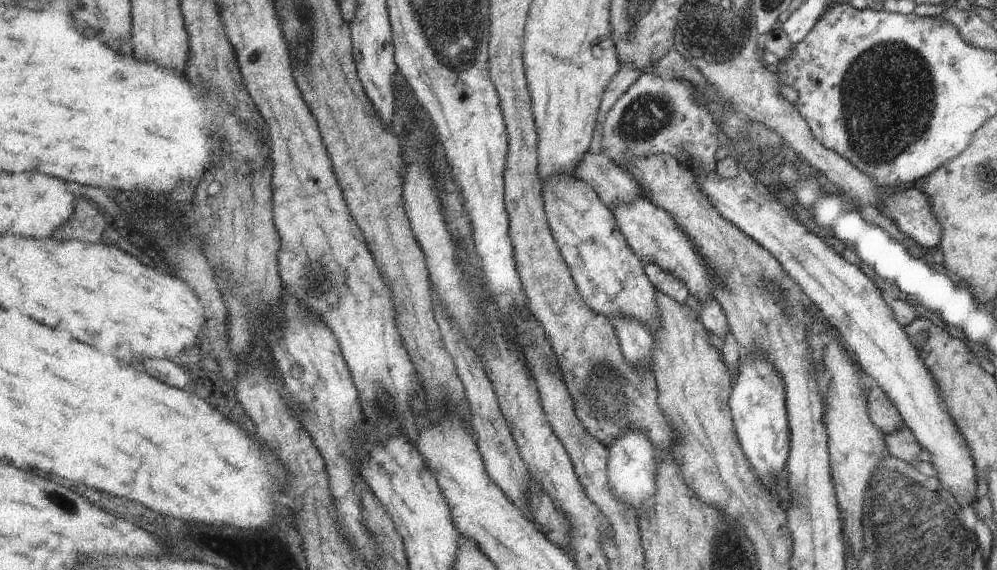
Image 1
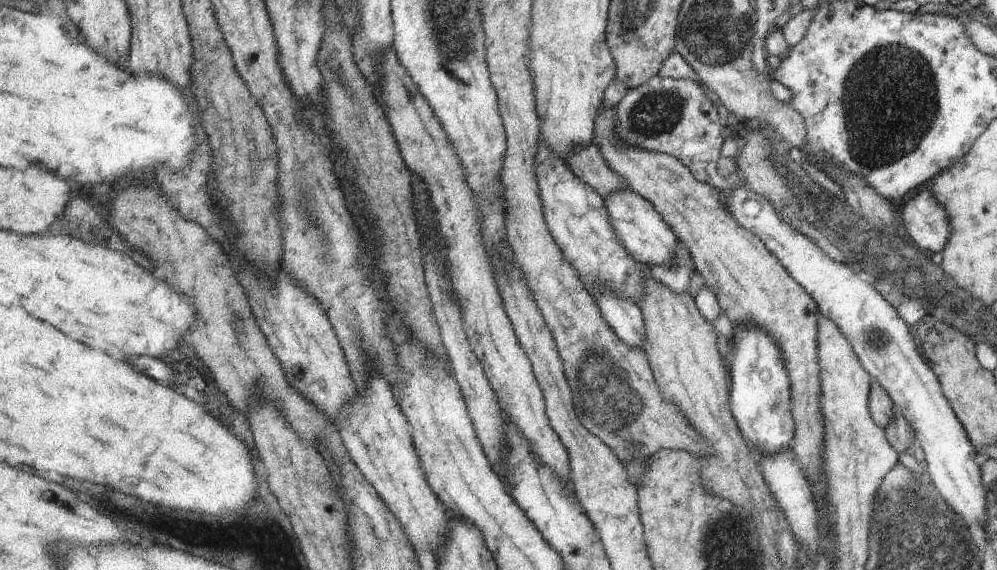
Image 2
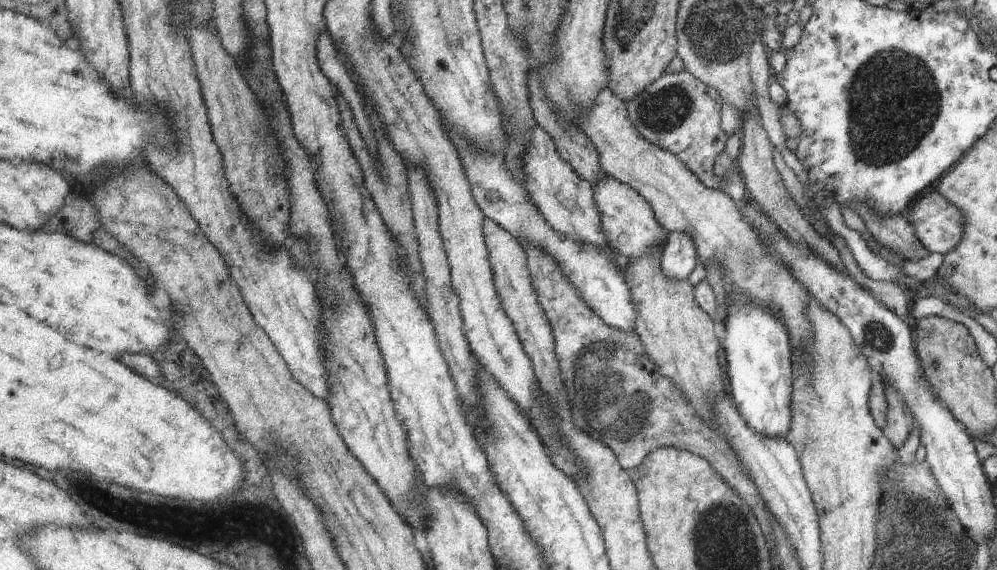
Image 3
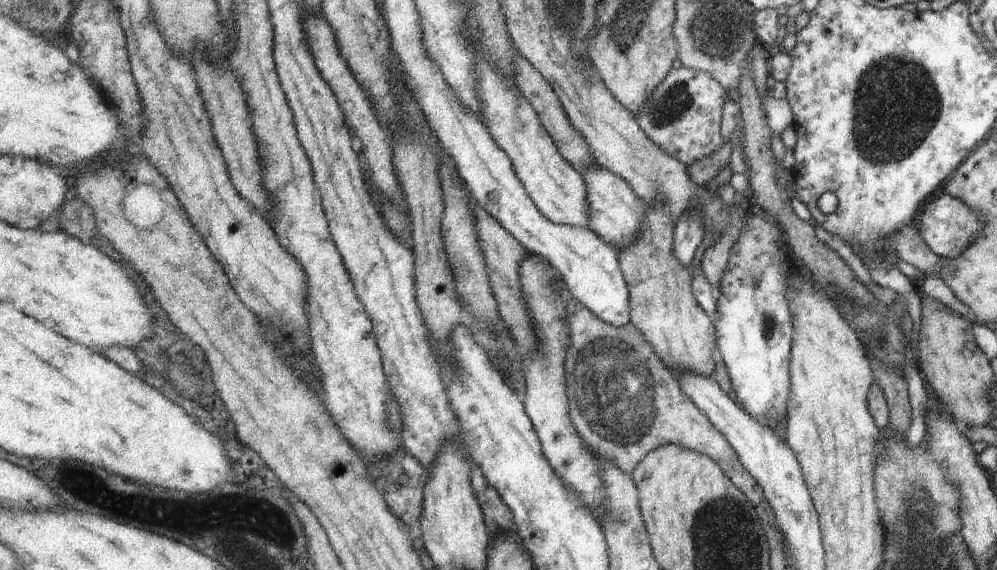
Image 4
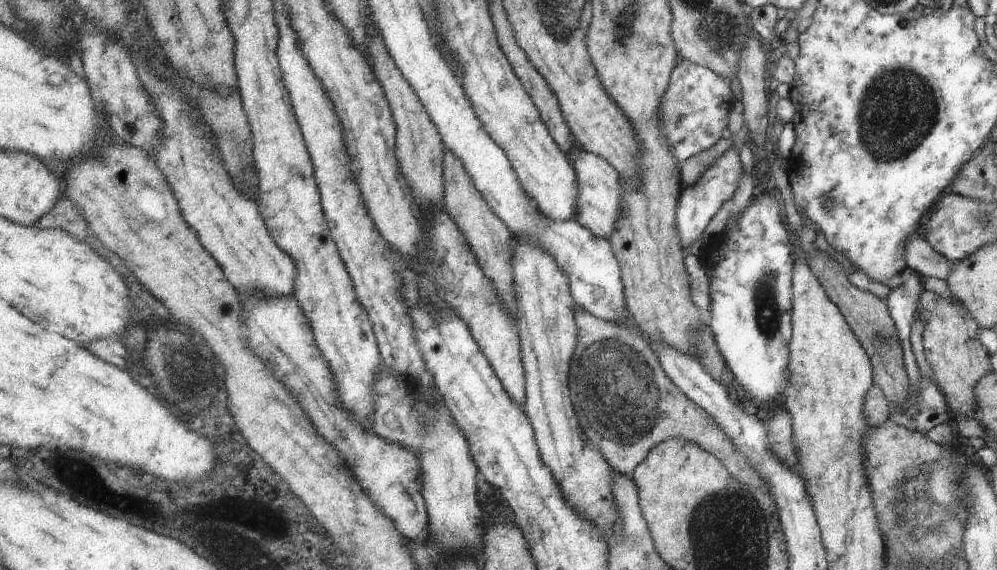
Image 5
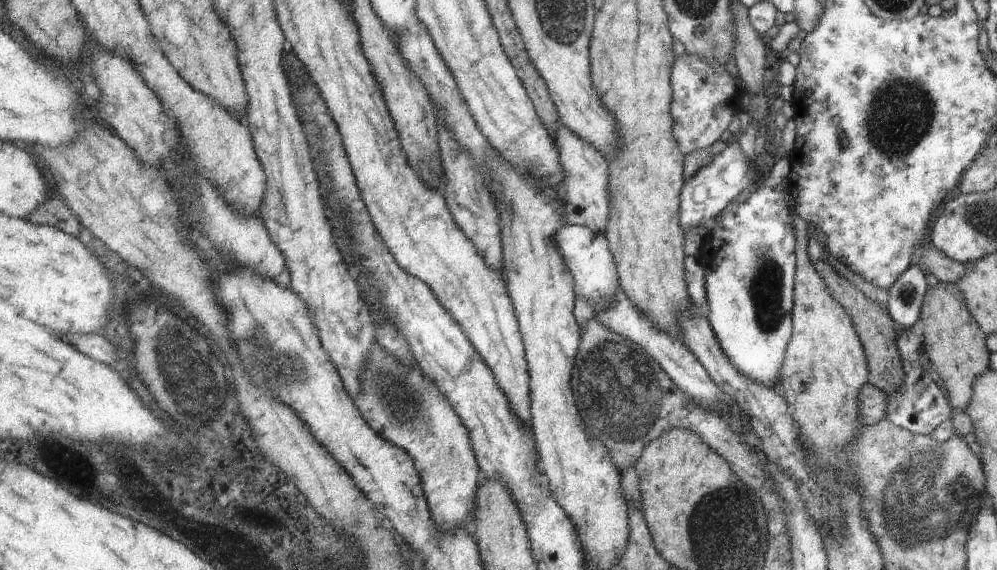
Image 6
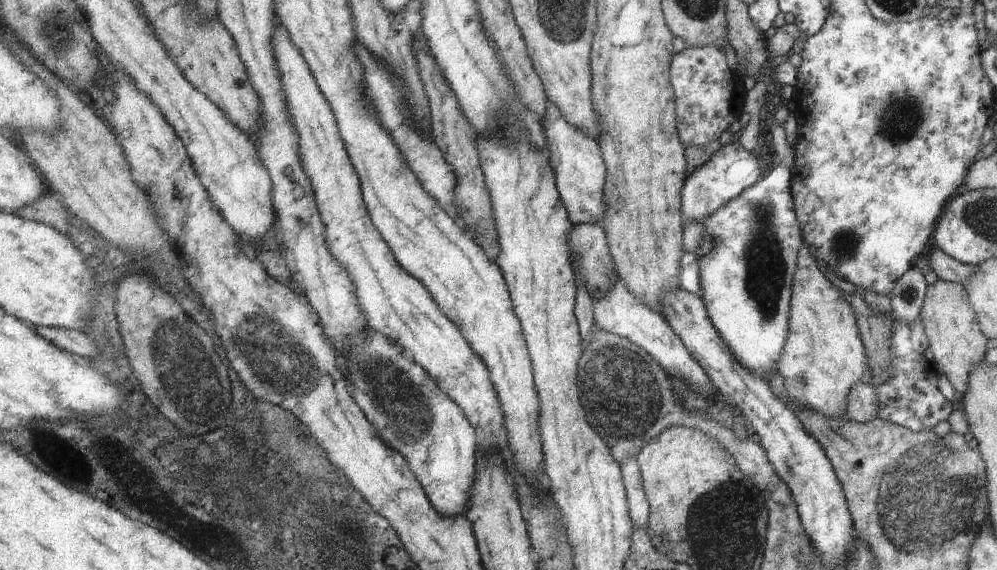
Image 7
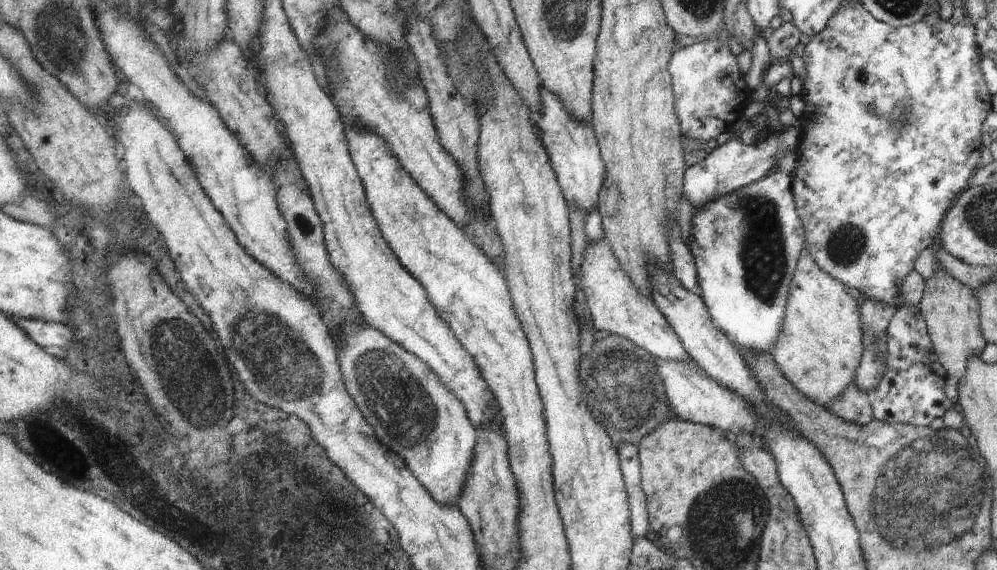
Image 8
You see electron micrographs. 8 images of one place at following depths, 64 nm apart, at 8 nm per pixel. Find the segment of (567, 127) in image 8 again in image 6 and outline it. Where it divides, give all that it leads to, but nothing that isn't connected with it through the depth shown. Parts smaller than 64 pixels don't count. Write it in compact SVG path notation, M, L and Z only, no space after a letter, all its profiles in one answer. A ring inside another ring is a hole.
M563 126L559 130L557 144L561 148L561 160L565 164L565 184L561 184L561 196L567 202L567 222L583 228L591 228L593 232L607 236L607 220L609 220L609 162L603 154L599 154L591 144L581 140L571 128Z

